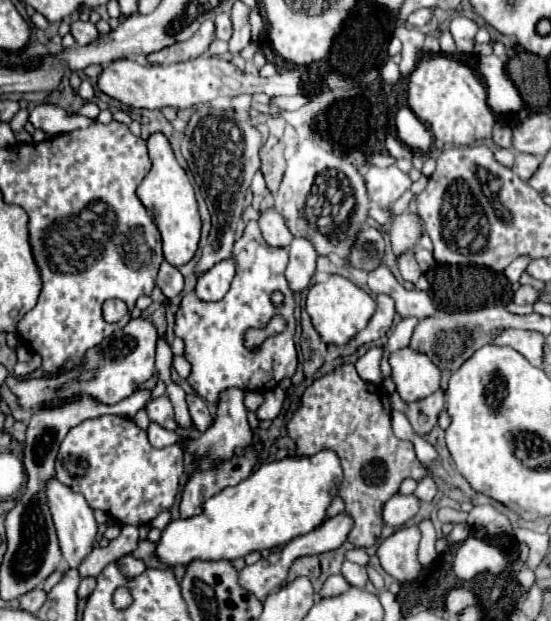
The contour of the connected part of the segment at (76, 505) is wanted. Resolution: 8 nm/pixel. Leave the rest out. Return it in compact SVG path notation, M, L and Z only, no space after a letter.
M56 479L48 483L46 495L48 495L48 501L50 501L50 511L52 511L54 527L56 527L56 533L58 533L62 557L68 565L78 567L94 549L94 541L96 541L96 533L98 533L98 523L94 519L94 511L90 509L90 505L86 503L86 499L80 493L74 493L72 489L58 483Z

